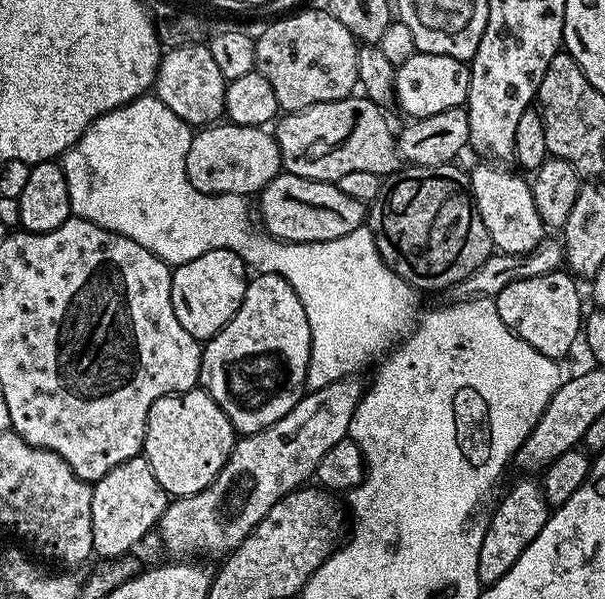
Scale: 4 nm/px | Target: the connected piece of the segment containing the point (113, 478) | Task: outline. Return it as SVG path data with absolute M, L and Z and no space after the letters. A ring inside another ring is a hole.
M139 455L112 467L108 475L104 475L99 481L93 482L92 488L92 543L94 553L102 559L122 559L133 545L138 545L146 537L149 529L153 530L158 522L162 520L164 511L168 504L168 494L164 487L152 475L152 467L147 463L145 456Z

